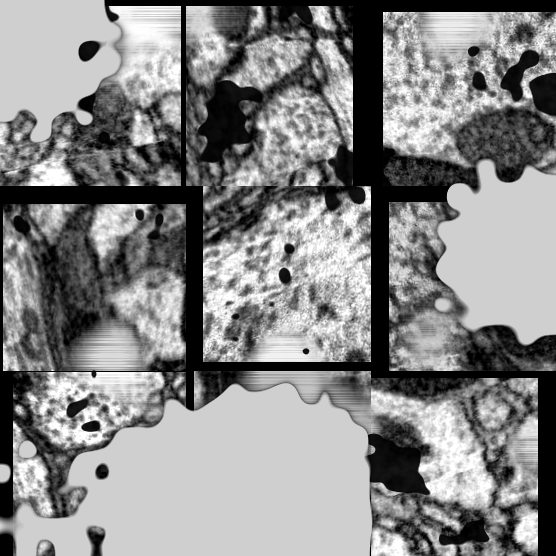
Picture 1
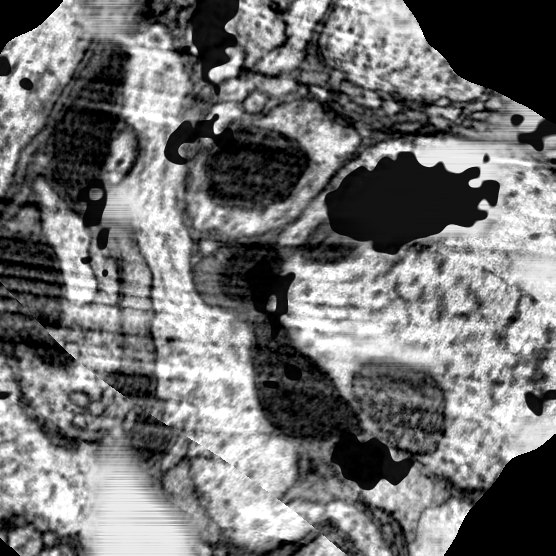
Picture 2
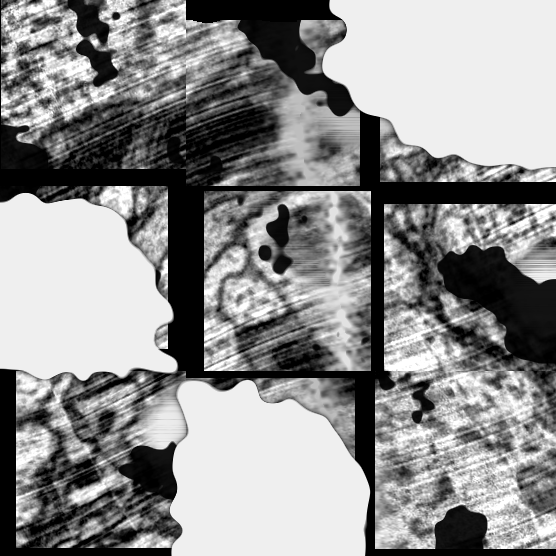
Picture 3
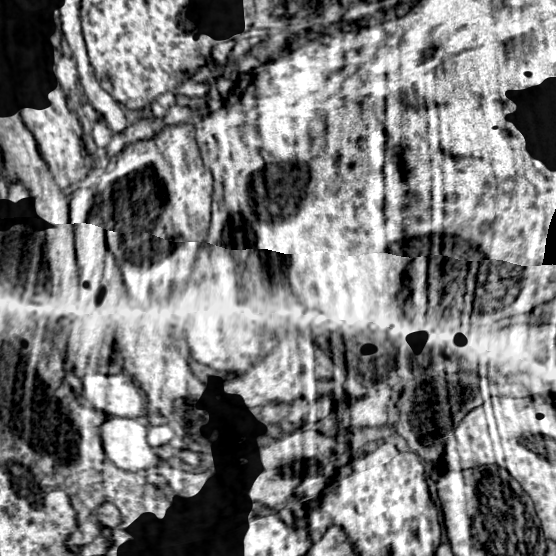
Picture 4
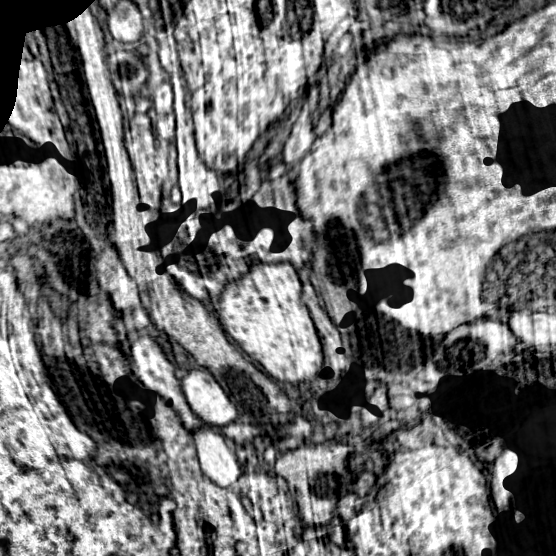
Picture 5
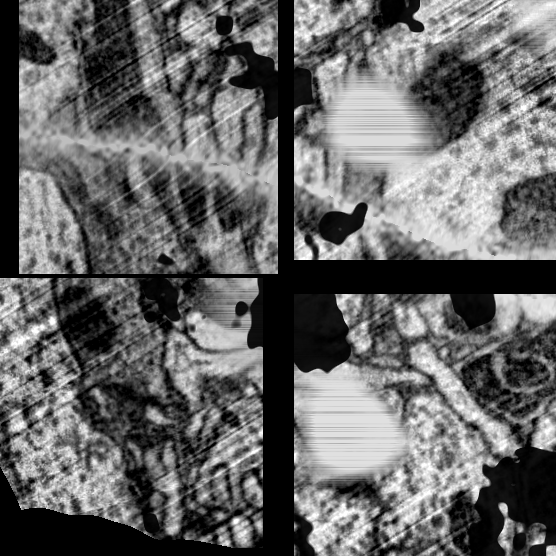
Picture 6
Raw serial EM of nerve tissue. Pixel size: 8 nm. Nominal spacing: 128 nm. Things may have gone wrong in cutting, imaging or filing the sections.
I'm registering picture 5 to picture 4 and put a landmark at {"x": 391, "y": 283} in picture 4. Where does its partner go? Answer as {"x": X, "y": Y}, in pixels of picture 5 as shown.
{"x": 466, "y": 280}

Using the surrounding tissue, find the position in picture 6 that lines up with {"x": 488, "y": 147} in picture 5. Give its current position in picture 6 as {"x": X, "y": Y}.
{"x": 501, "y": 76}

